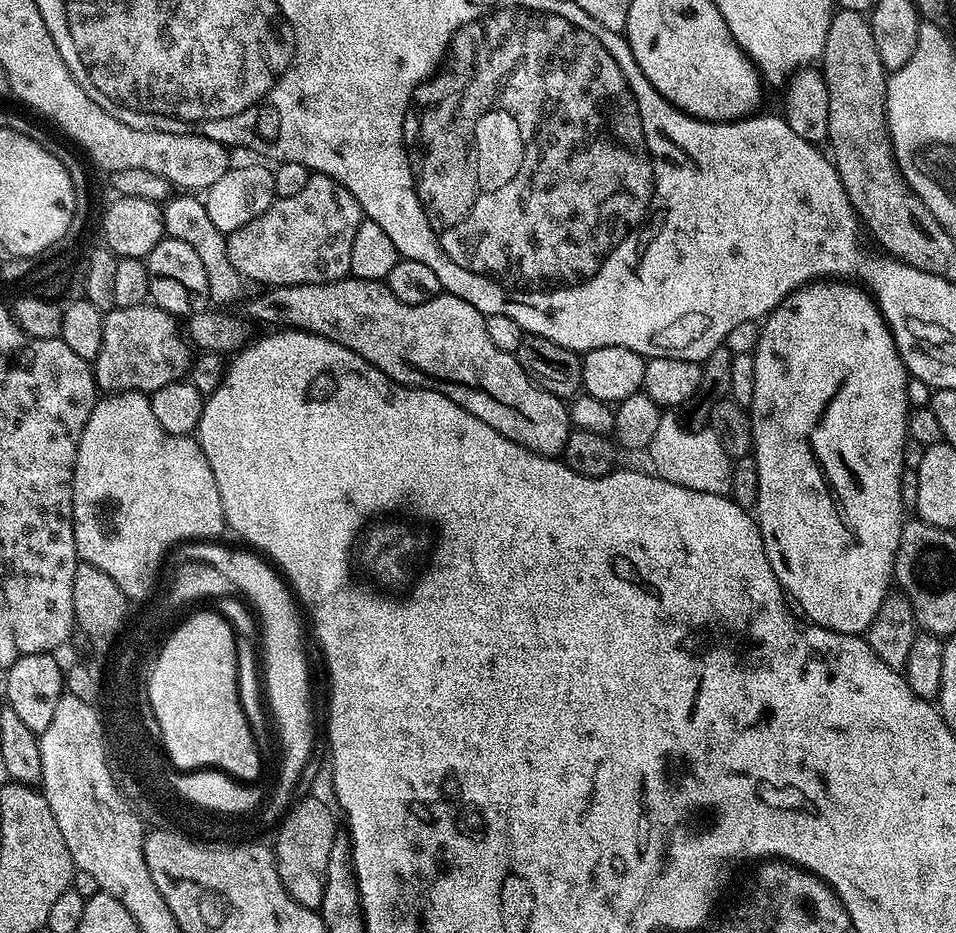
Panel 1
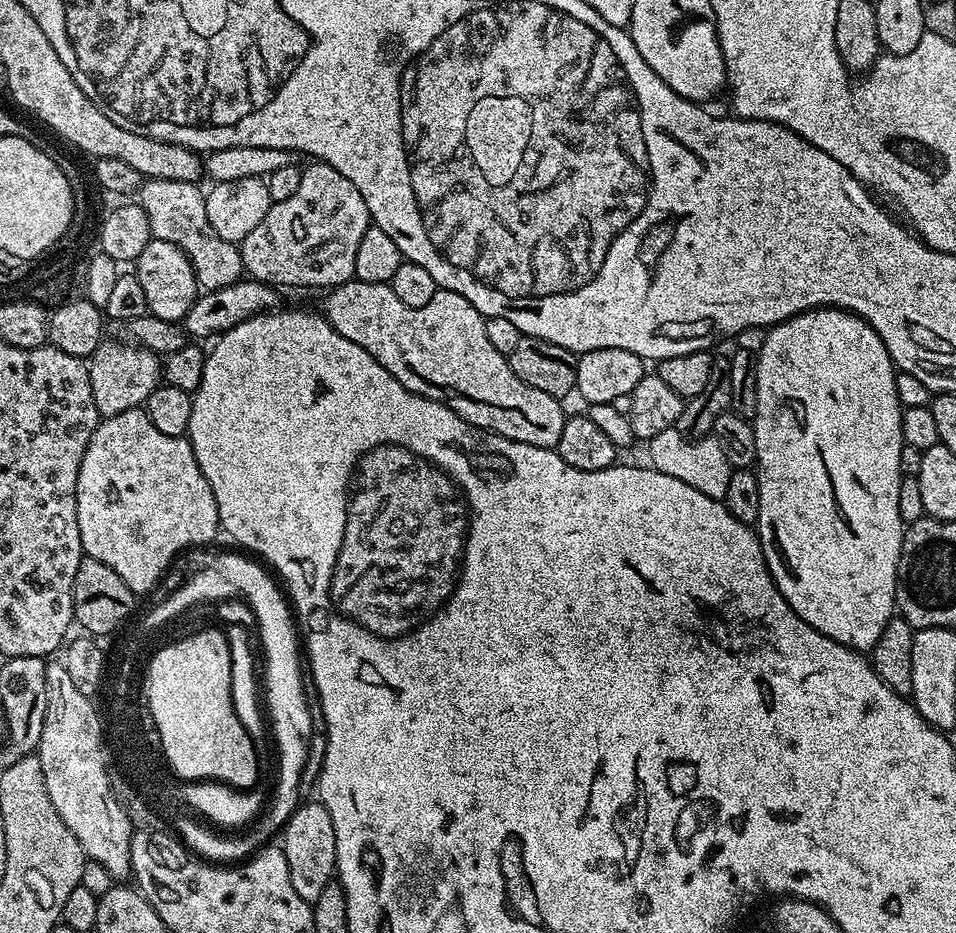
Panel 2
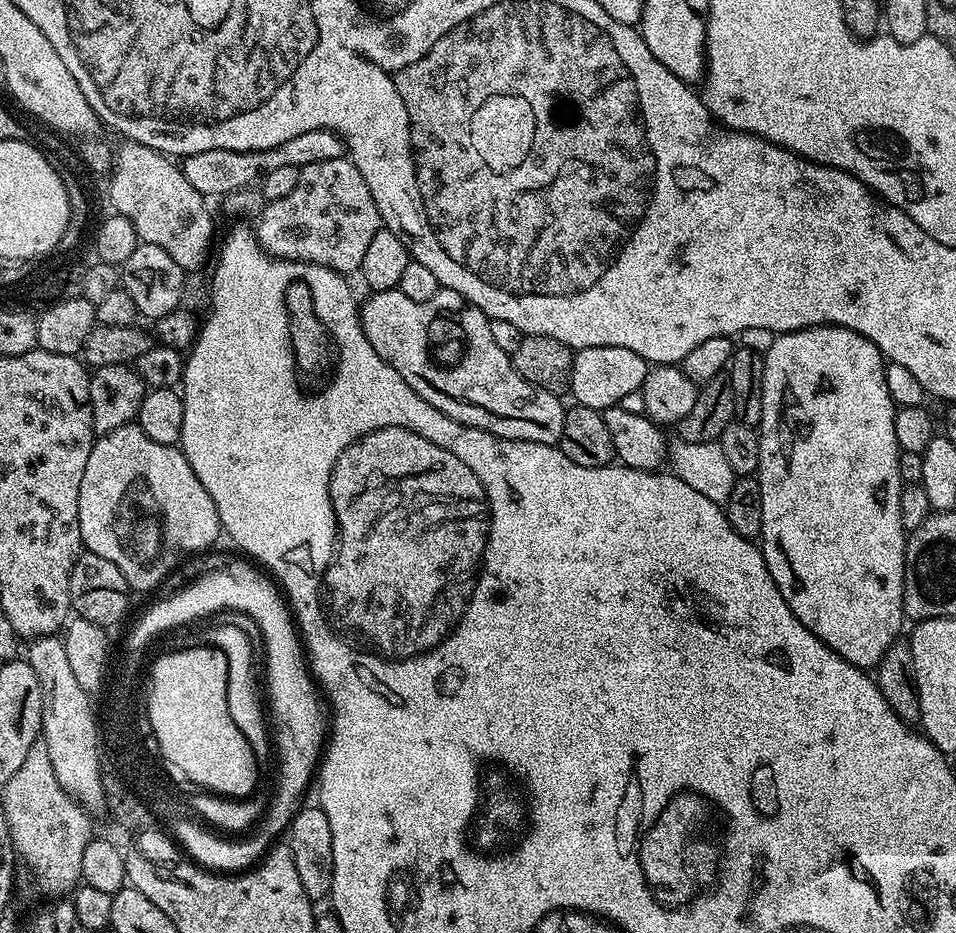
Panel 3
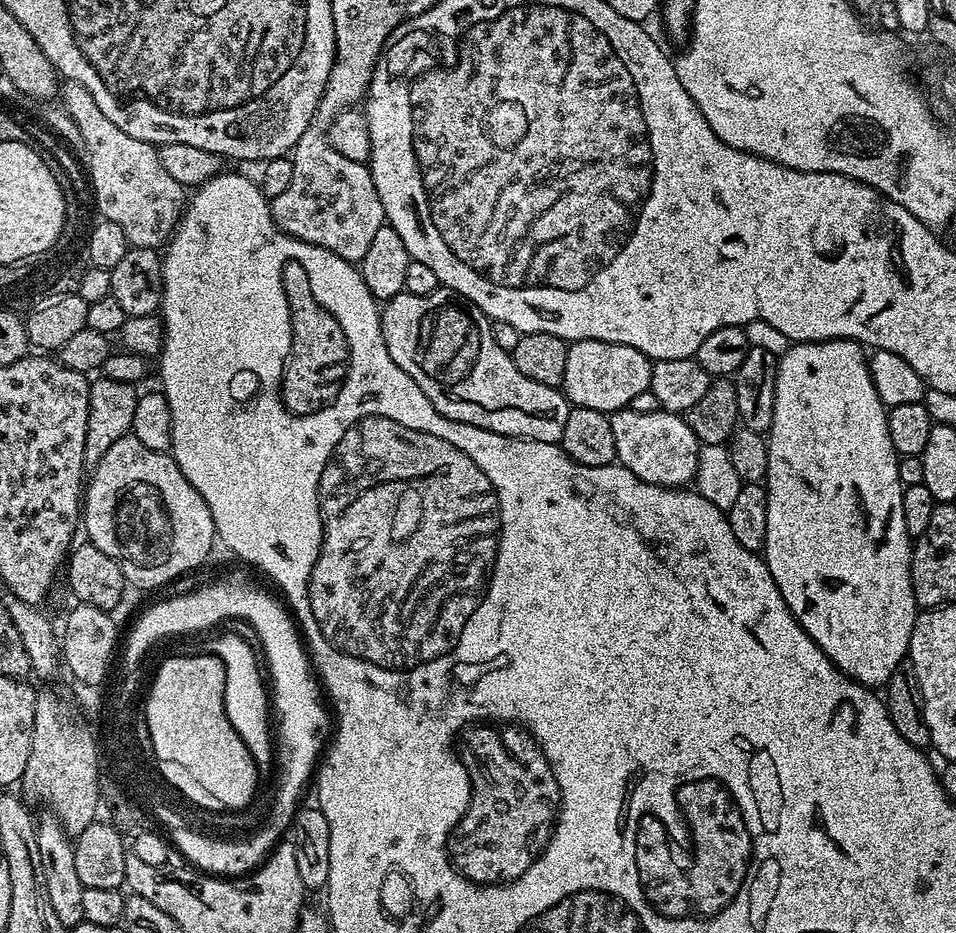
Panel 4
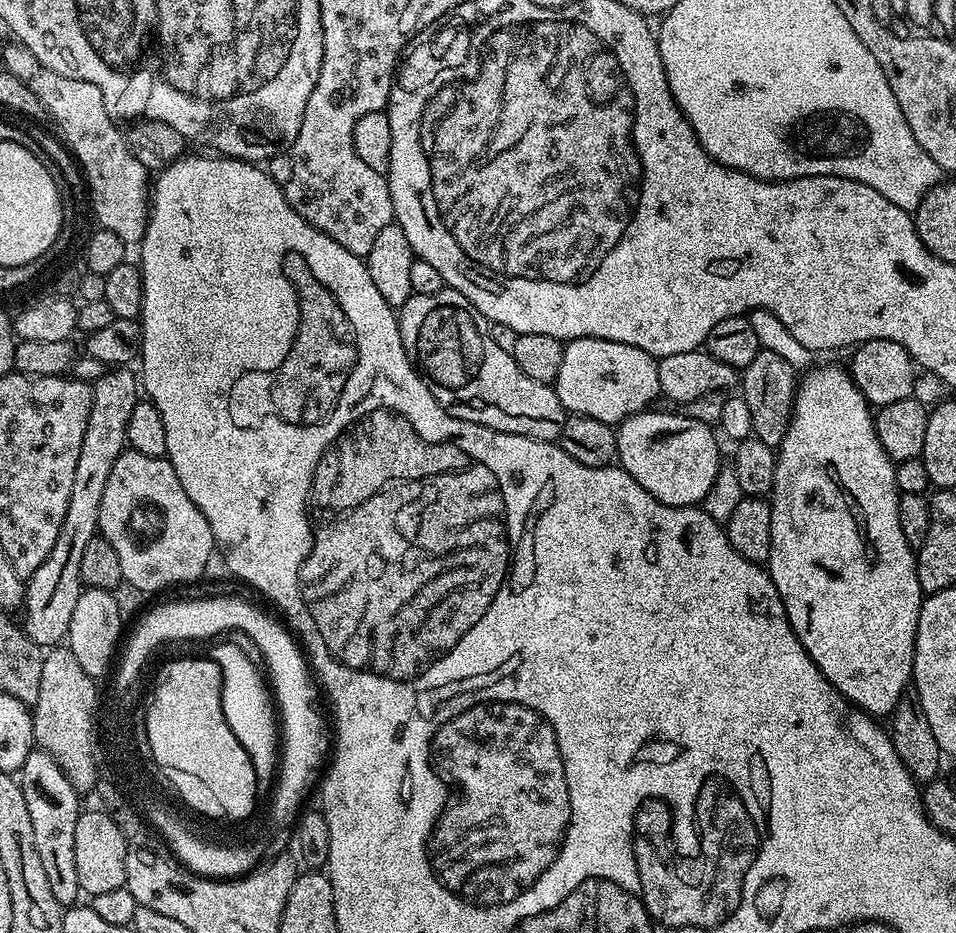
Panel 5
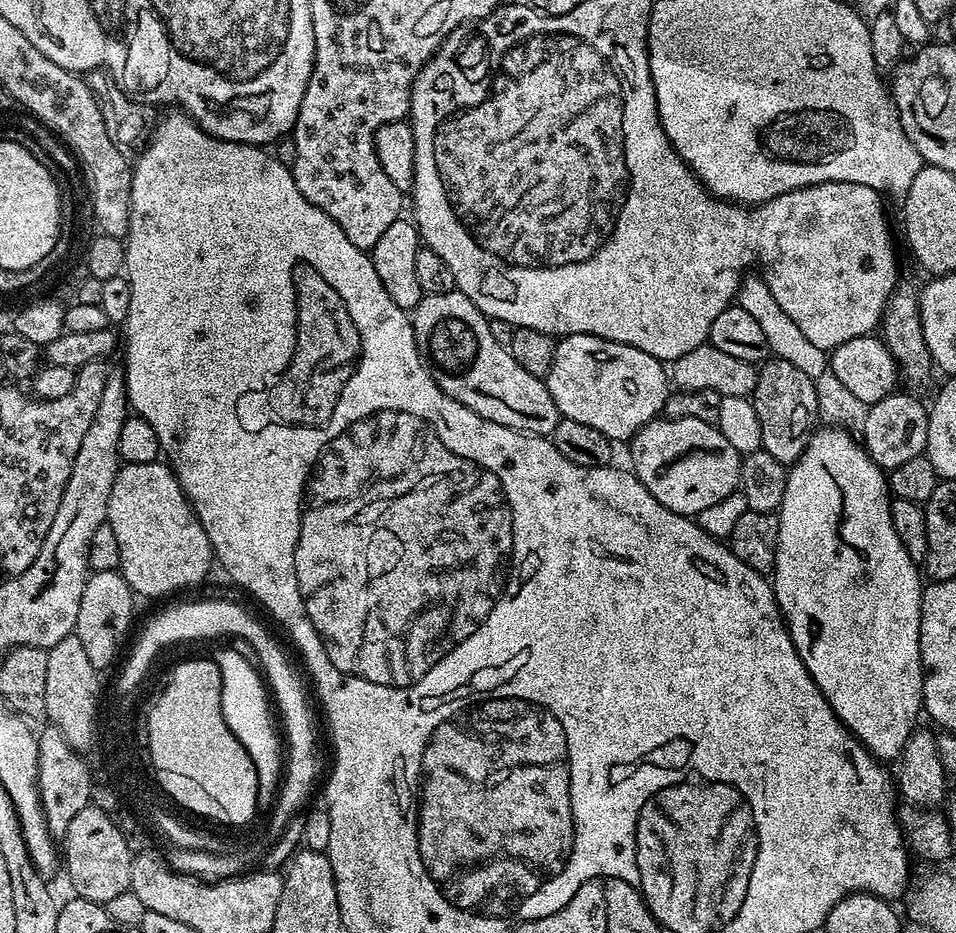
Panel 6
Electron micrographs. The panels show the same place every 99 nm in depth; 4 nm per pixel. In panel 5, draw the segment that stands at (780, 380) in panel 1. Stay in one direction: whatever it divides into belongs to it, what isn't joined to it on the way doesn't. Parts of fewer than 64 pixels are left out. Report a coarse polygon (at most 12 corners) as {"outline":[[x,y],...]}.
{"outline":[[847,367],[799,377],[766,571],[825,678],[909,691],[922,593]]}

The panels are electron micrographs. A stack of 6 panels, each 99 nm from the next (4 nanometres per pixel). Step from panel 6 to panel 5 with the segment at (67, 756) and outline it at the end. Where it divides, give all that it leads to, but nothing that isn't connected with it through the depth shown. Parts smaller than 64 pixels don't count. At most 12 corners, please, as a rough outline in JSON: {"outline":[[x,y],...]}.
{"outline":[[33,750],[18,779],[34,847],[60,905],[82,896],[74,866],[81,793]]}

